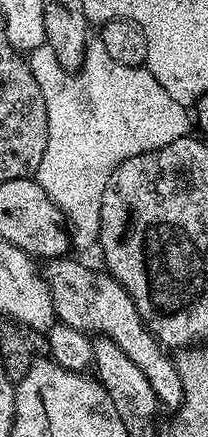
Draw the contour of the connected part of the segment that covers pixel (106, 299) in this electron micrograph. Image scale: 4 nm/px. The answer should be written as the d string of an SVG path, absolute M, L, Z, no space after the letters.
M62 257L59 259L50 259L44 264L43 274L45 276L45 284L49 286L49 292L53 298L53 313L60 322L71 325L71 329L79 329L86 333L92 333L97 337L104 337L115 341L119 345L119 349L123 353L127 353L127 357L131 359L148 377L151 383L151 389L155 389L155 397L158 404L162 408L176 409L181 406L181 398L183 397L183 385L179 381L179 373L177 372L176 362L167 356L166 348L162 347L149 328L145 326L145 322L139 317L139 313L135 309L135 305L131 301L131 297L123 289L123 285L119 285L119 281L115 281L113 276L104 269L96 271L93 267L88 267L85 263L80 263L77 259L69 259L70 257Z

